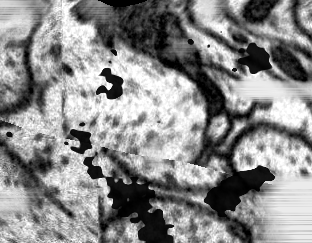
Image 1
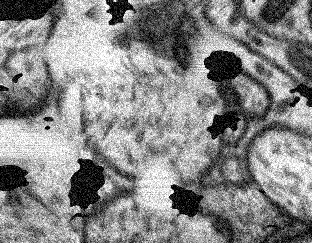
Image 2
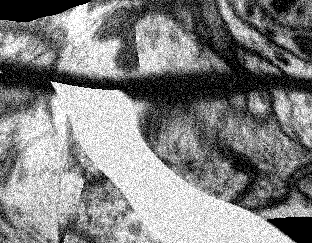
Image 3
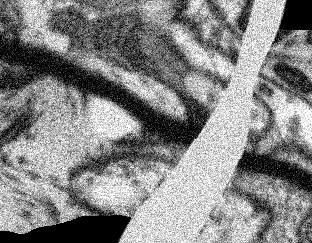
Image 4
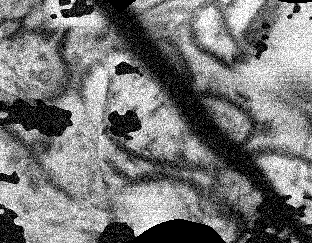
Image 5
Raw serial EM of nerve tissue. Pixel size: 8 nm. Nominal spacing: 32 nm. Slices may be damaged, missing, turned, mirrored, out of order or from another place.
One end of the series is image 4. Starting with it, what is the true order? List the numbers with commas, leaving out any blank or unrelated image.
4, 3, 2, 1, 5

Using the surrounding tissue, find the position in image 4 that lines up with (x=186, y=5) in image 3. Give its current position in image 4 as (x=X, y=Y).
(x=120, y=51)

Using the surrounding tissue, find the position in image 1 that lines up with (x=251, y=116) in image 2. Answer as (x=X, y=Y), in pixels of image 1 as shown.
(x=233, y=112)

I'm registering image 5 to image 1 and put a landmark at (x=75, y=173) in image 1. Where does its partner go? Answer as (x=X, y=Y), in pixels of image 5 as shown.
(x=76, y=153)

